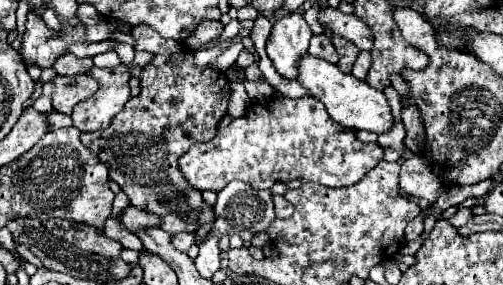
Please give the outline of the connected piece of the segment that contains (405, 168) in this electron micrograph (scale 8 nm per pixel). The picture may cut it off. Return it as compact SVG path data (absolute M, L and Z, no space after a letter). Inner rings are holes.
M422 155L406 159L400 169L400 189L412 199L426 199L434 203L442 193L442 183L430 173L430 165L422 161Z

